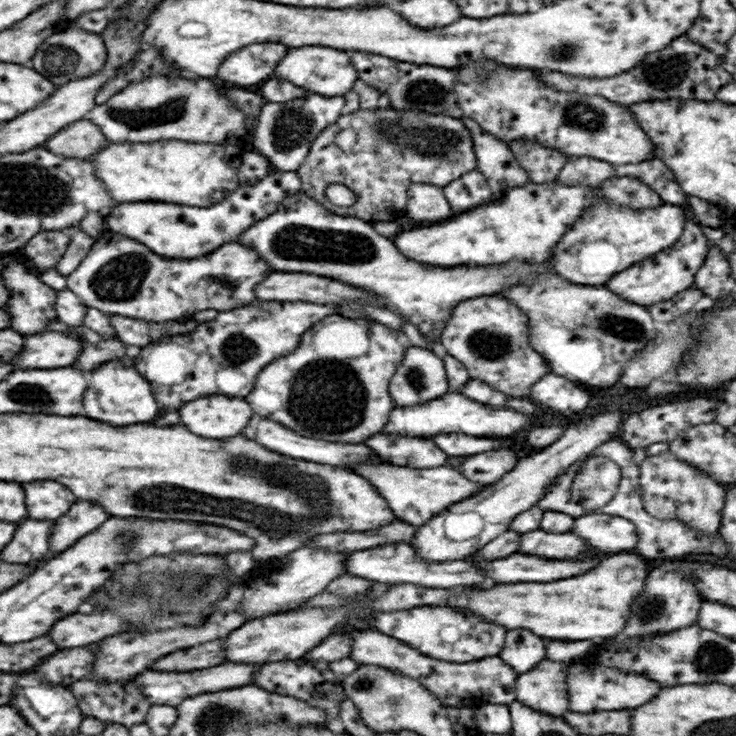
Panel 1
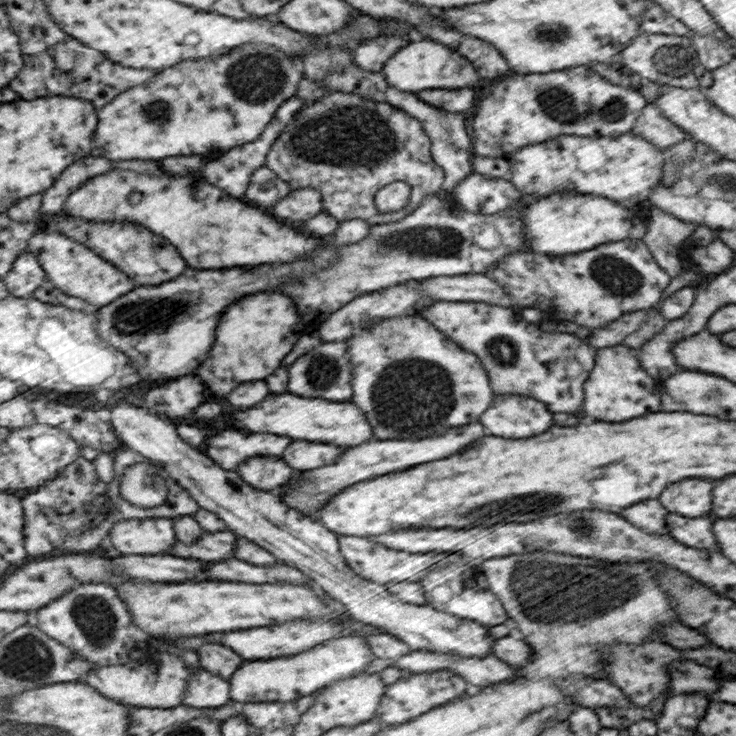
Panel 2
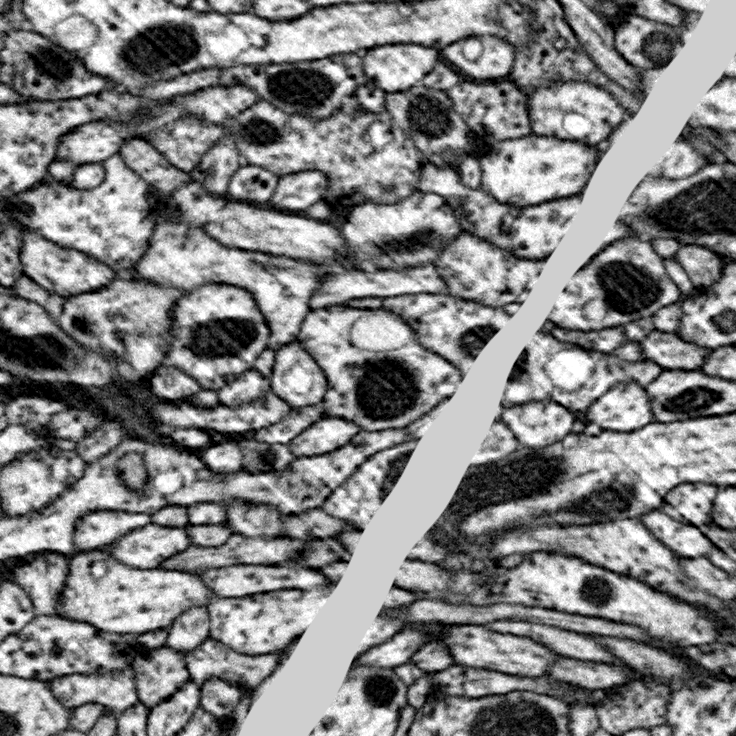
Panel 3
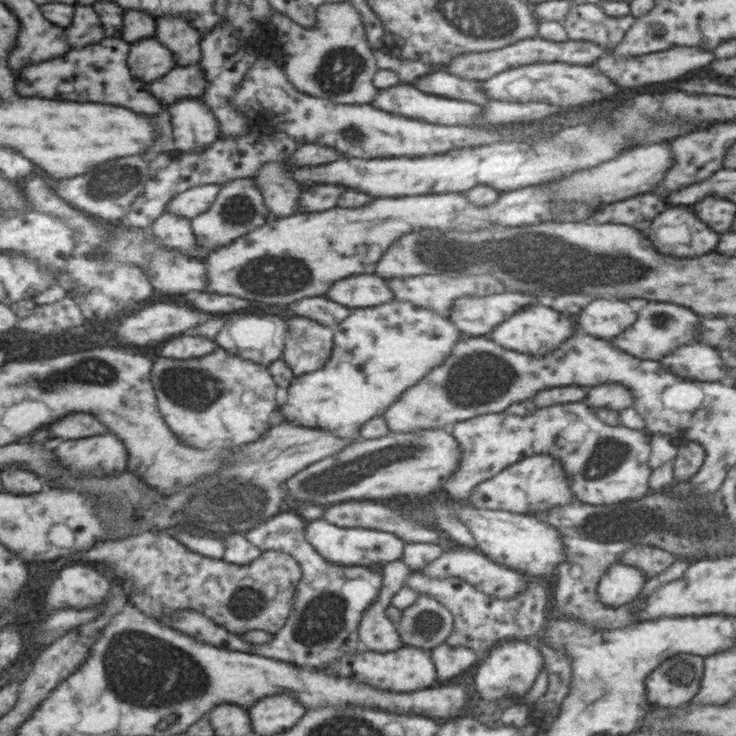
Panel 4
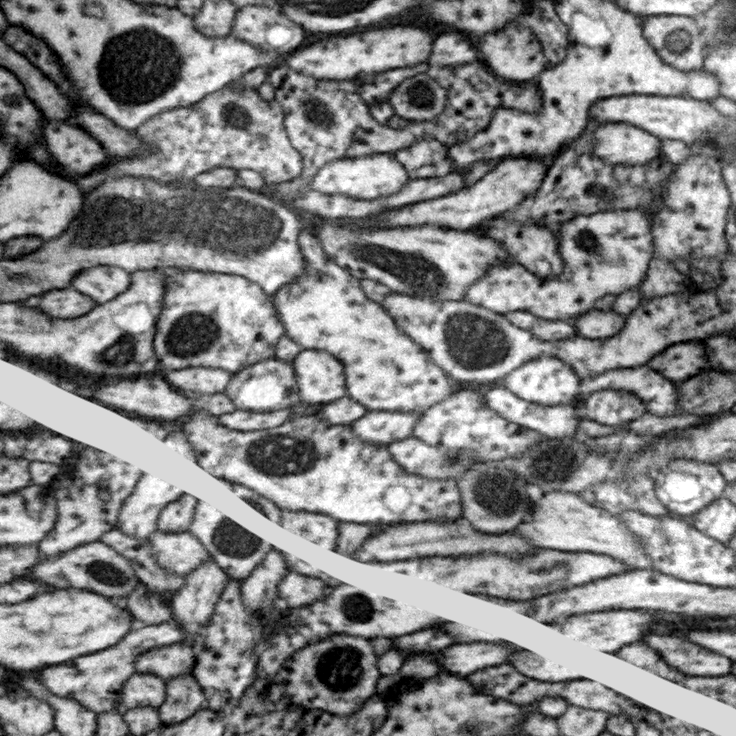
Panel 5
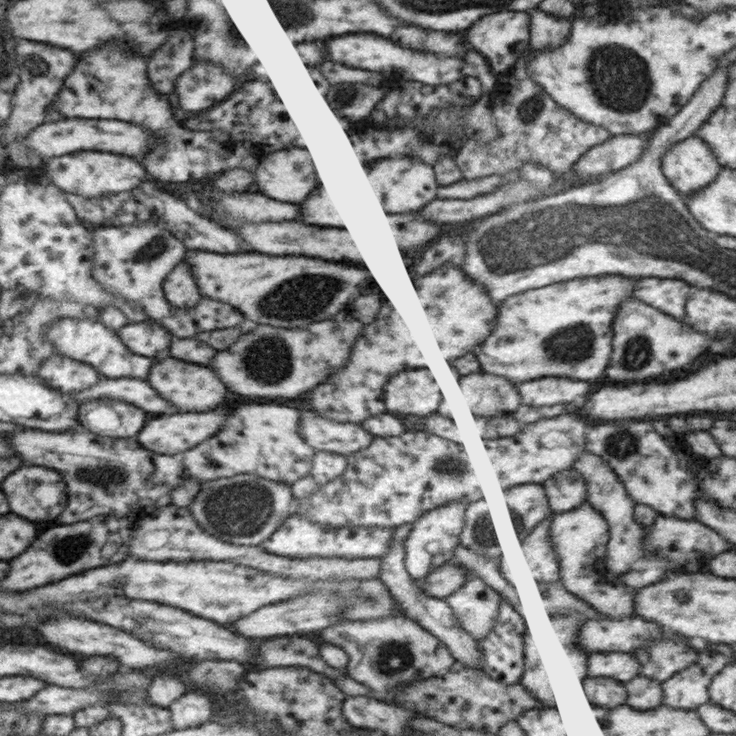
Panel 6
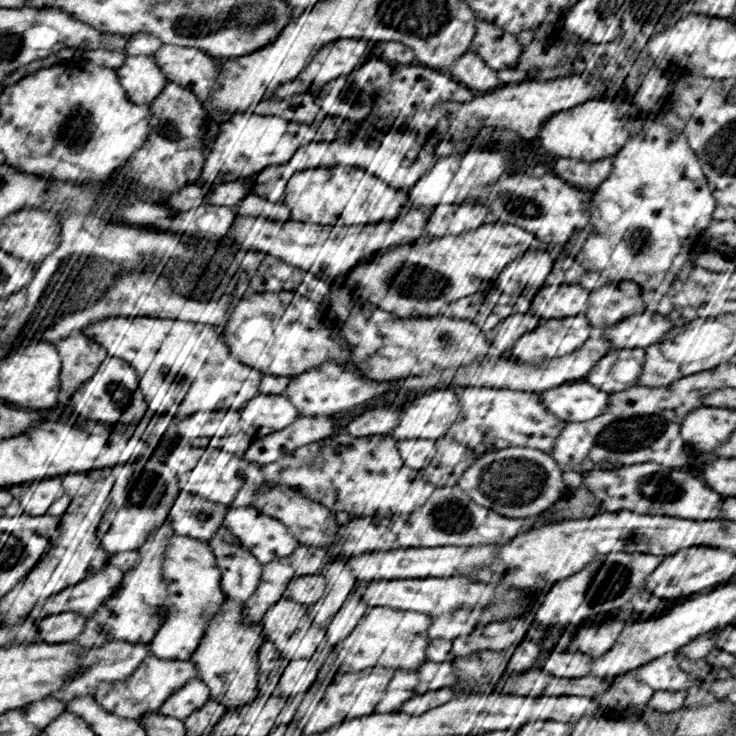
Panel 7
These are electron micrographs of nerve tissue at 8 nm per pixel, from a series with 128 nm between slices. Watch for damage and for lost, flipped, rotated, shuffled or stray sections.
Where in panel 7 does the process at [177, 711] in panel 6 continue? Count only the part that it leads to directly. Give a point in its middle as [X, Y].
[569, 665]

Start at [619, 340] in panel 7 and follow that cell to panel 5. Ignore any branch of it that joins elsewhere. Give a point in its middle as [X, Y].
[685, 361]

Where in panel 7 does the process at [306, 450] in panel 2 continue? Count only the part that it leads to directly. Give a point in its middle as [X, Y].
[430, 417]

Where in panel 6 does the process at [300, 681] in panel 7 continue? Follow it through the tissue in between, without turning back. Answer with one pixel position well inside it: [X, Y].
[438, 618]

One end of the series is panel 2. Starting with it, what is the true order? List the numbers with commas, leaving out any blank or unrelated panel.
2, 1, 3, 4, 5, 6, 7

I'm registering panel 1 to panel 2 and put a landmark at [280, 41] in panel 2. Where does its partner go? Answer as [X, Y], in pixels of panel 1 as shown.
[455, 41]

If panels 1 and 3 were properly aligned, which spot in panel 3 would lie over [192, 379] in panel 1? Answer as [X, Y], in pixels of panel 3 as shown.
[556, 387]

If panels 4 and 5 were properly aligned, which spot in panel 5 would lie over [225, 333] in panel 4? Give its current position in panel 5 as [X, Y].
[234, 393]

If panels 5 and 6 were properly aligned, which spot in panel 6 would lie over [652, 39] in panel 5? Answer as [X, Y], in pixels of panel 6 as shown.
[57, 65]

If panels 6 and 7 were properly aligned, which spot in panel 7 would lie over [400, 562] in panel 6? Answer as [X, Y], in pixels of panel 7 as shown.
[364, 564]

